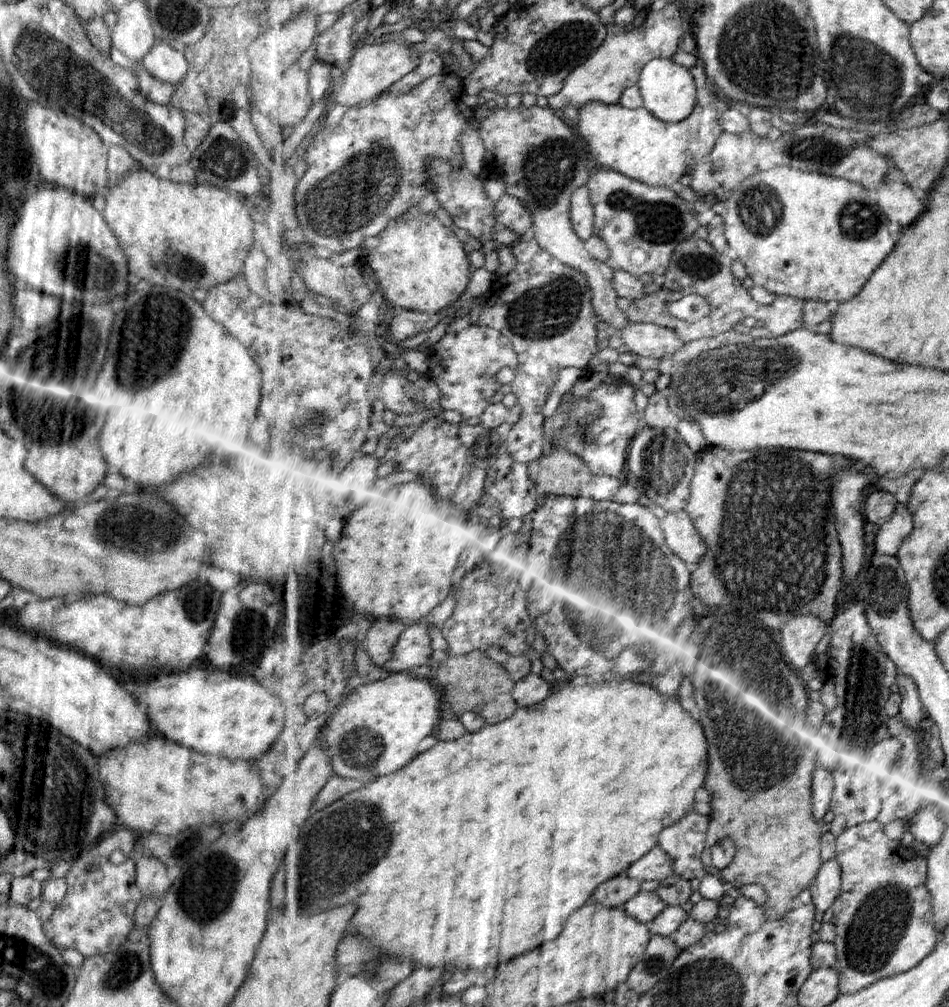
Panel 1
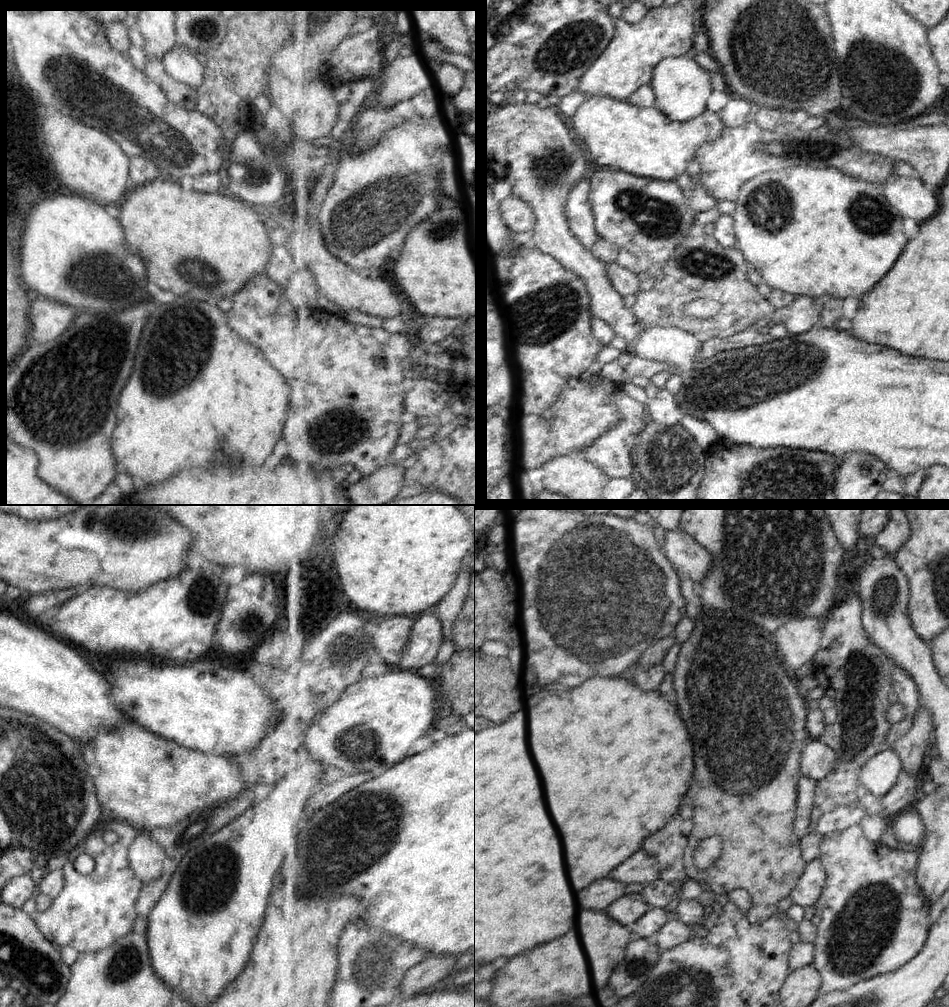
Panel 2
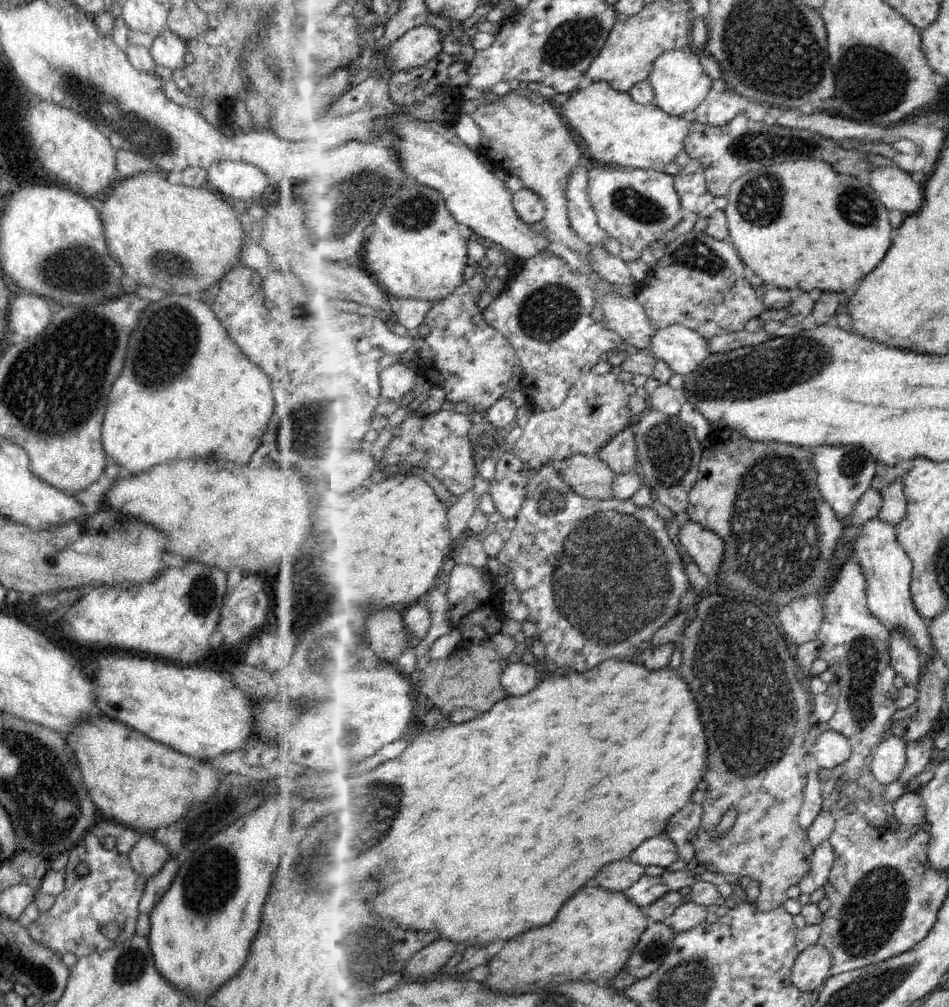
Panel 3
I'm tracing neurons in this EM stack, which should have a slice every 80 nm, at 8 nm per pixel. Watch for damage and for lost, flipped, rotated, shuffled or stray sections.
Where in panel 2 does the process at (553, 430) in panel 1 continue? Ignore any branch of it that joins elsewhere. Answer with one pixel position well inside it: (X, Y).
(614, 452)

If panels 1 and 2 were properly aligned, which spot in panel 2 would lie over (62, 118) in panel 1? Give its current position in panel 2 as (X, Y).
(81, 131)

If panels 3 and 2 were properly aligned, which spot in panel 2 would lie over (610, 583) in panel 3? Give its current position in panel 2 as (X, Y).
(598, 598)

